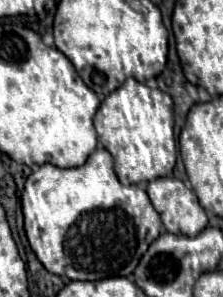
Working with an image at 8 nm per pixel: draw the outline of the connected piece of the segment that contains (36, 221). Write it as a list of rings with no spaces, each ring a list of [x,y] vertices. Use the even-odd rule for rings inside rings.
[[[107,149],[93,151],[85,165],[73,169],[59,169],[51,163],[41,165],[25,181],[21,207],[23,215],[27,213],[25,233],[37,259],[49,273],[77,281],[99,281],[107,277],[131,275],[145,249],[159,237],[161,231],[161,217],[153,209],[145,189],[139,185],[119,183],[113,171],[113,157]]]

